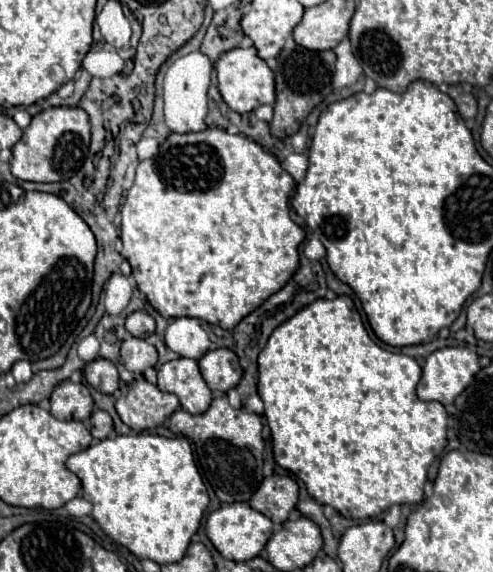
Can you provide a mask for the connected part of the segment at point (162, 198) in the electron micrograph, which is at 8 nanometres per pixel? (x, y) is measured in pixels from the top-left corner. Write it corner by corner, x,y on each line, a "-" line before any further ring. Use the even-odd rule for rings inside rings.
216,127
198,131
198,133
168,135
166,141
160,145
160,151
156,157
150,157
138,163
134,185
126,191
126,199
120,211
122,213
120,239
124,245
120,255
130,263
132,275
136,279
140,293
146,295
148,303
160,315
196,317
212,325
218,325
222,329
230,329
234,327
234,323
246,317
254,307
258,307
258,303
264,303
274,291
278,291
278,287
282,287
282,283
286,283
286,279
290,279
290,275
294,275
294,271
298,269
298,245
304,241
304,231
288,217
288,193
292,189
294,189
294,179
282,169
280,161
244,135
230,135

